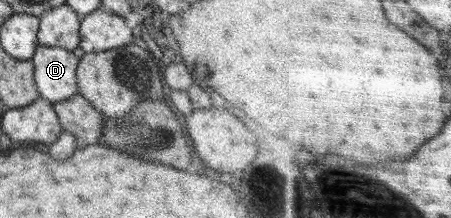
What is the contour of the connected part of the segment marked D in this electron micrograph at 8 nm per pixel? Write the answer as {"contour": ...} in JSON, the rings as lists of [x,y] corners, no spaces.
{"contour":[[[39,45],[32,56],[32,62],[40,97],[54,103],[78,94],[76,70],[80,59],[73,51]]]}

